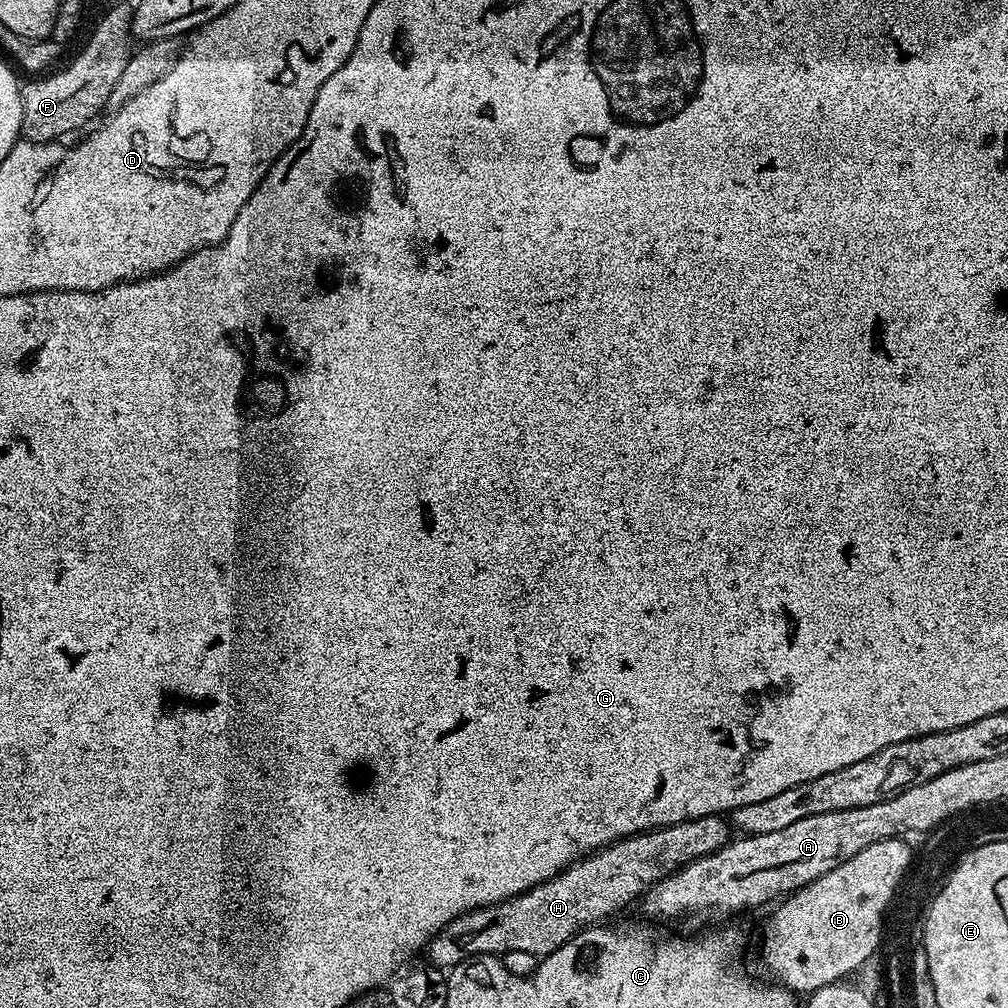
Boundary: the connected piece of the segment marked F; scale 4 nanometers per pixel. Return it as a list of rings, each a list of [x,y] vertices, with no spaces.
[[[124,6],[109,7],[105,16],[96,24],[92,37],[84,44],[84,49],[65,66],[61,72],[32,78],[29,84],[20,84],[22,100],[22,132],[27,139],[37,146],[44,146],[47,140],[56,140],[67,132],[83,126],[92,120],[107,105],[110,90],[114,90],[114,82],[126,70],[126,62],[130,55],[128,43],[133,43],[133,13]]]

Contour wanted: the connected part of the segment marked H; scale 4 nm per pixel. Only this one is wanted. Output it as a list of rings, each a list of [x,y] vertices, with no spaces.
[[[723,815],[703,816],[678,822],[674,826],[640,832],[624,840],[615,840],[613,844],[607,844],[605,848],[583,856],[581,860],[558,873],[553,880],[536,884],[530,890],[497,904],[488,904],[484,908],[463,912],[445,928],[438,930],[435,938],[428,943],[427,959],[441,970],[451,970],[461,960],[471,956],[503,957],[504,953],[510,950],[526,950],[526,954],[534,954],[538,958],[549,956],[551,952],[568,943],[577,932],[589,926],[599,925],[607,921],[604,919],[614,915],[619,908],[626,907],[634,900],[639,901],[653,884],[664,880],[680,868],[685,868],[690,862],[706,858],[706,854],[714,854],[718,849],[725,848],[730,842],[728,832],[730,833],[730,824]]]

